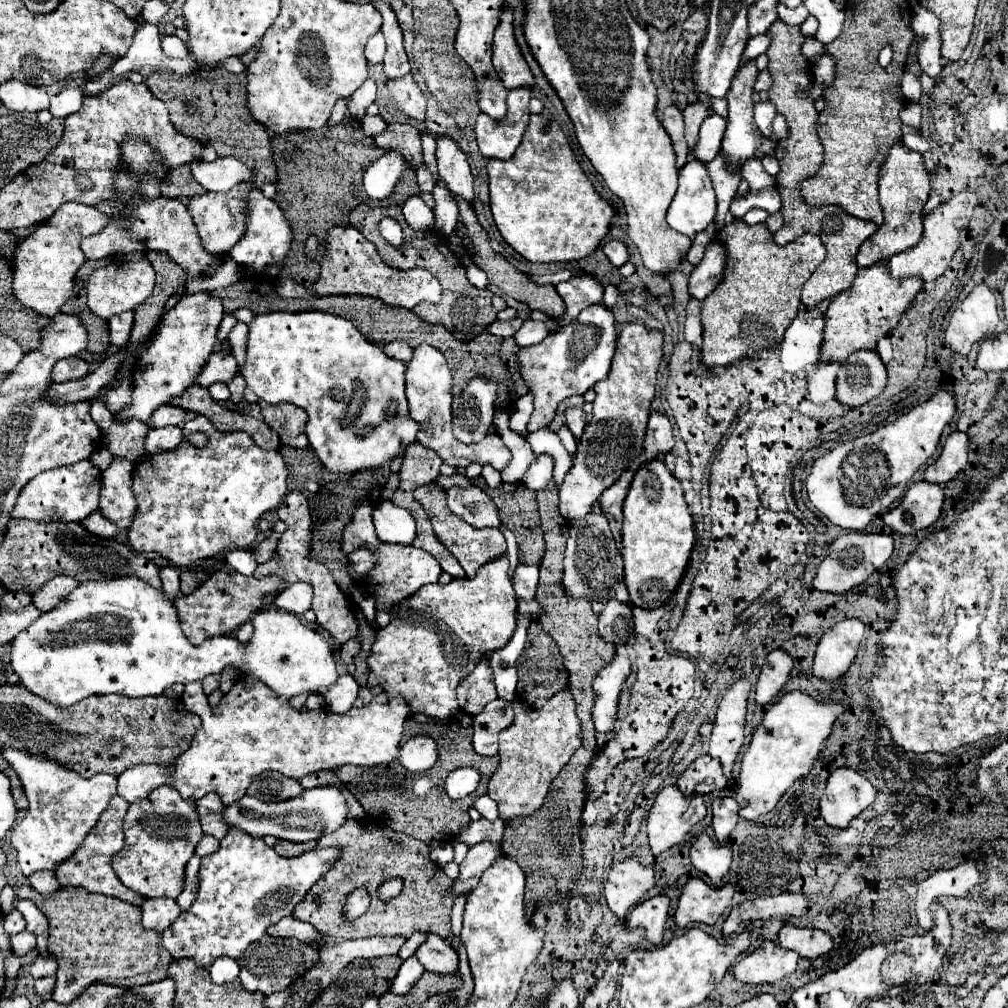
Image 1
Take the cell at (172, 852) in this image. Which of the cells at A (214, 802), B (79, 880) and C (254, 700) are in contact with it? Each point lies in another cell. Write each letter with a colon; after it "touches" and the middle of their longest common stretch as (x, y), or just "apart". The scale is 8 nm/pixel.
A: touches (198, 818)
B: touches (120, 852)
C: touches (166, 786)

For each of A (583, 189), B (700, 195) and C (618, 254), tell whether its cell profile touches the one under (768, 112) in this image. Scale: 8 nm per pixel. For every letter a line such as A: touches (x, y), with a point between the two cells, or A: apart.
A: apart
B: apart
C: apart

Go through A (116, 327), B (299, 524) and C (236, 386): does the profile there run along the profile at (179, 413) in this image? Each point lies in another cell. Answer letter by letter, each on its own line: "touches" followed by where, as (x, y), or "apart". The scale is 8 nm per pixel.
A: apart
B: apart
C: apart

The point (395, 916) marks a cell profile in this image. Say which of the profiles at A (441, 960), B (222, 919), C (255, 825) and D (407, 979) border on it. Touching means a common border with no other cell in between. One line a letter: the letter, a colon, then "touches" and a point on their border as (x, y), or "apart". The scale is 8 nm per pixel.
A: touches (437, 934)
B: touches (321, 874)
C: touches (333, 830)
D: apart

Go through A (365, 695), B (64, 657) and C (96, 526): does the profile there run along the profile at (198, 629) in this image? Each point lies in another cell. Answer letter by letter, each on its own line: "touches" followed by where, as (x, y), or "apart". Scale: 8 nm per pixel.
A: apart
B: touches (186, 637)
C: apart

